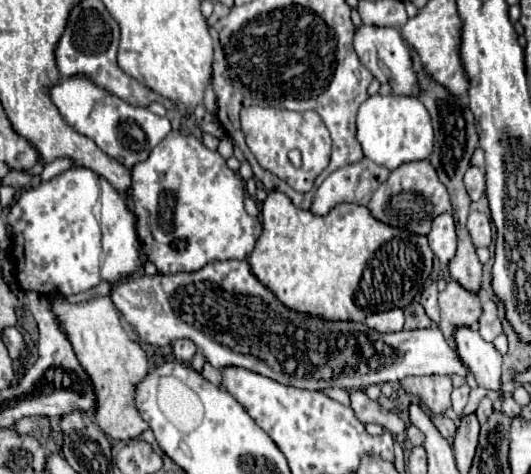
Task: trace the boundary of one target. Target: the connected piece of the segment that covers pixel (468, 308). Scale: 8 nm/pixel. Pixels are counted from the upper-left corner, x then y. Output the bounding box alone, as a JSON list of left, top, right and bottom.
[439,281,481,351]

